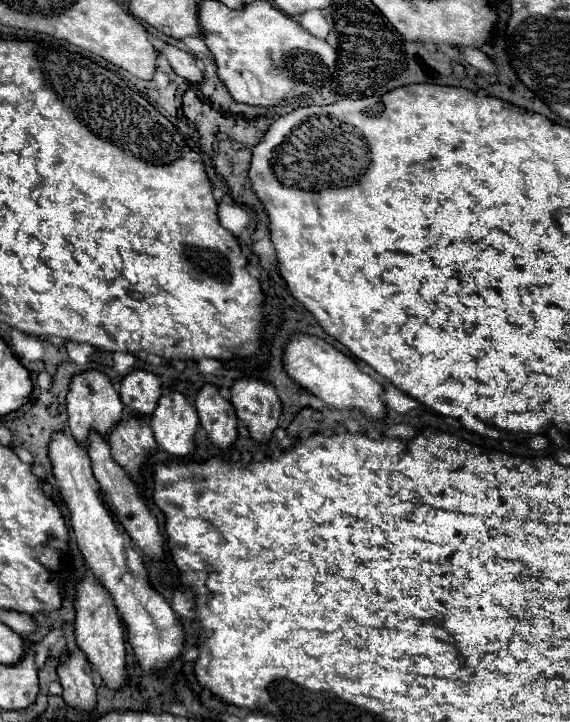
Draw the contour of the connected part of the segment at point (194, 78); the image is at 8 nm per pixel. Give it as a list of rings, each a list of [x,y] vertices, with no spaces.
[[[166,44],[162,54],[168,58],[172,70],[178,76],[182,76],[182,78],[186,78],[188,82],[194,82],[194,84],[202,82],[202,64],[192,54],[188,54],[188,52],[172,46],[172,44]]]

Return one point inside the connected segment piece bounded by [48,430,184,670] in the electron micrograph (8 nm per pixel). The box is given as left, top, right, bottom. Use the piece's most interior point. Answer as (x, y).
(156, 635)

